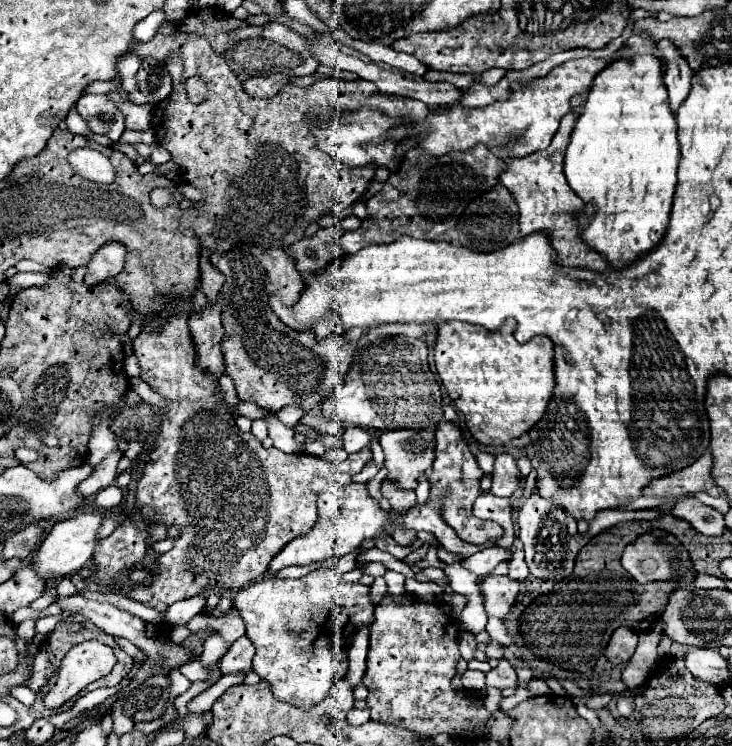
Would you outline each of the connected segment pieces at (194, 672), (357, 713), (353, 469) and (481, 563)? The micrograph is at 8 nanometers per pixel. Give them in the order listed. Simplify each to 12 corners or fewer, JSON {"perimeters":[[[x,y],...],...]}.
{"perimeters":[[[198,659],[180,667],[186,679],[208,681],[208,671]],[[352,709],[348,713],[348,723],[360,727],[370,721],[368,709]],[[370,451],[352,453],[342,471],[360,473],[364,463],[372,457]],[[486,547],[468,555],[462,567],[488,575],[500,561],[510,559],[508,551]]]}

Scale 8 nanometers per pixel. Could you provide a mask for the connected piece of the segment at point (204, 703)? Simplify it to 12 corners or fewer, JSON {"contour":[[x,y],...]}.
{"contour":[[223,675],[188,703],[190,713],[206,713],[222,693],[246,675]]}

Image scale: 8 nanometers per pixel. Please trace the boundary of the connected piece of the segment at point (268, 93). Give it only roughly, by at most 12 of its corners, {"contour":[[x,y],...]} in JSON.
{"contour":[[292,75],[250,77],[244,89],[254,97],[274,97]]}

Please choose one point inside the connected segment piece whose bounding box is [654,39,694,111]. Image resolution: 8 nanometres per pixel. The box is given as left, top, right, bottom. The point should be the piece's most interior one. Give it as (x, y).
(677, 76)

